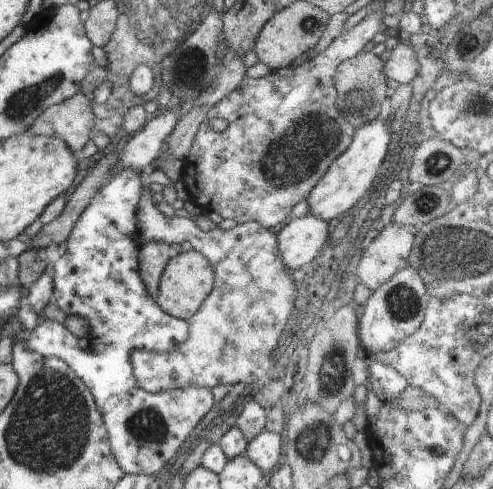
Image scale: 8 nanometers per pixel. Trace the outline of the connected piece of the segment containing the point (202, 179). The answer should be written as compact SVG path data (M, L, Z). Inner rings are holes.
M377 8L360 21L352 30L346 30L314 58L298 68L281 68L262 78L244 77L240 86L210 108L208 118L200 124L192 148L184 158L182 182L187 200L199 206L204 214L218 212L222 218L232 218L237 224L256 221L264 228L272 229L291 216L291 210L308 198L312 188L326 174L334 162L349 146L355 128L342 118L336 102L335 74L338 65L356 56L376 36L382 20L382 11ZM209 120L228 120L223 132L215 131Z

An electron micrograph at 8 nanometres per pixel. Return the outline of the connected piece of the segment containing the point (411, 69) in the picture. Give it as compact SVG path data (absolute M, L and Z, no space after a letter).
M400 41L385 62L384 74L400 85L411 85L418 76L419 68L420 63L413 48Z

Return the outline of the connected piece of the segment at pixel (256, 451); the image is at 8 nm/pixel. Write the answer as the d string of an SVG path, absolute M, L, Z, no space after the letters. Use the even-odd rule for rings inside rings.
M264 429L247 442L246 455L263 473L268 473L280 460L283 446L283 434Z

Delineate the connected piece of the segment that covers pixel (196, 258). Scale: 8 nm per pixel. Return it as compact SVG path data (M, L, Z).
M194 249L183 250L180 254L172 253L171 259L164 267L159 283L159 294L155 301L165 313L187 321L202 306L202 302L206 300L214 286L214 281L214 270L203 254Z

